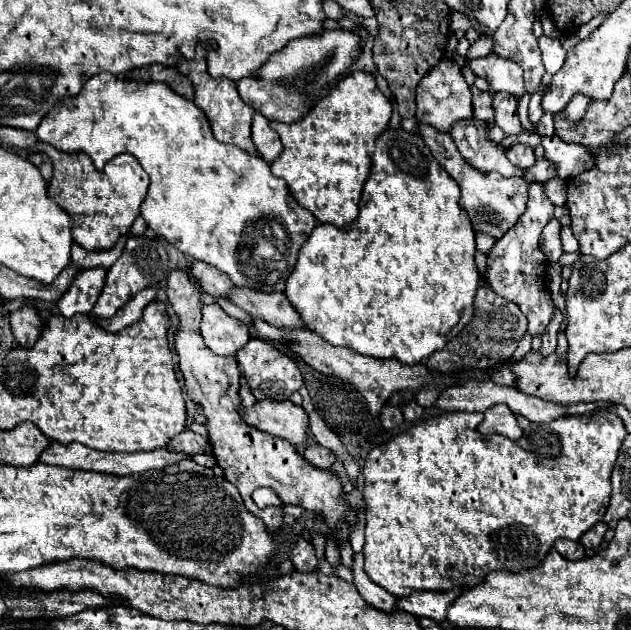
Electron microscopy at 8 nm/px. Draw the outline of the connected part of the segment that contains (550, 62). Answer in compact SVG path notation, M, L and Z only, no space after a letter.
M545 35L538 39L543 65L551 75L556 74L562 68L567 55L561 43L557 42L555 46L555 42L555 39Z

